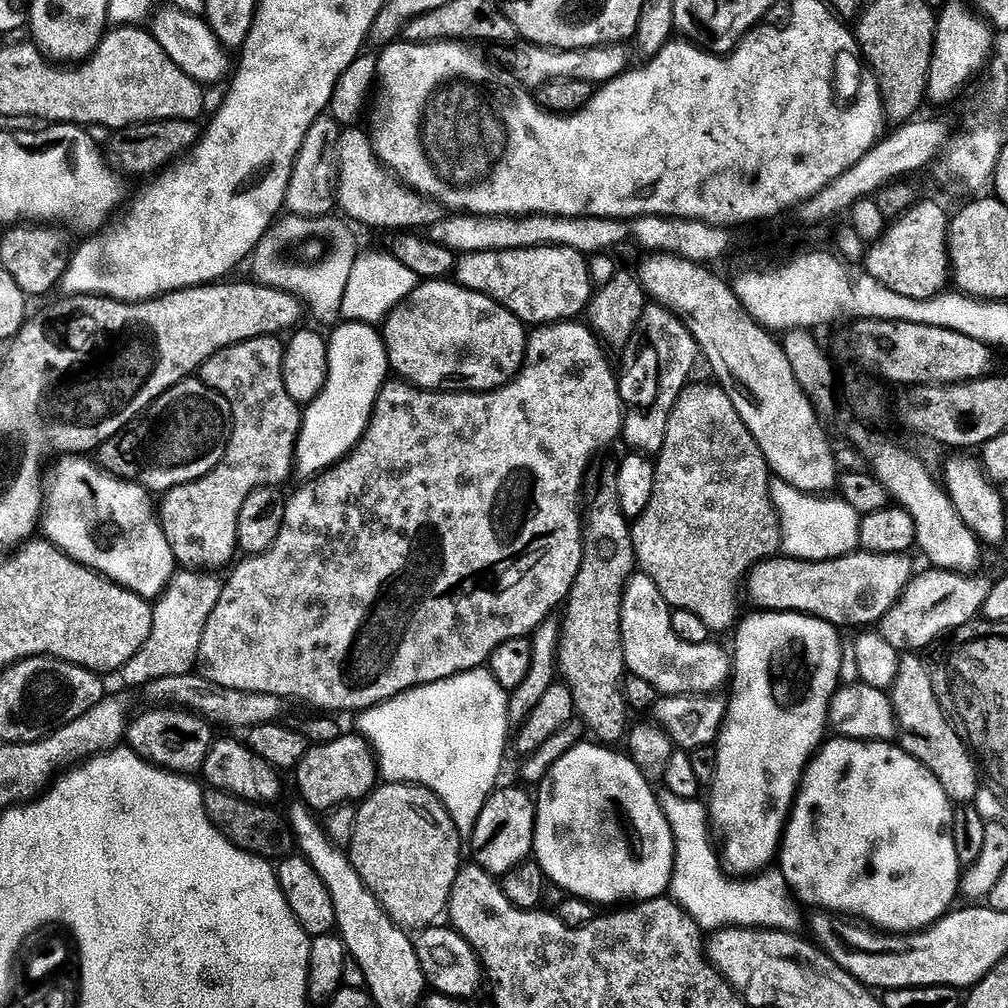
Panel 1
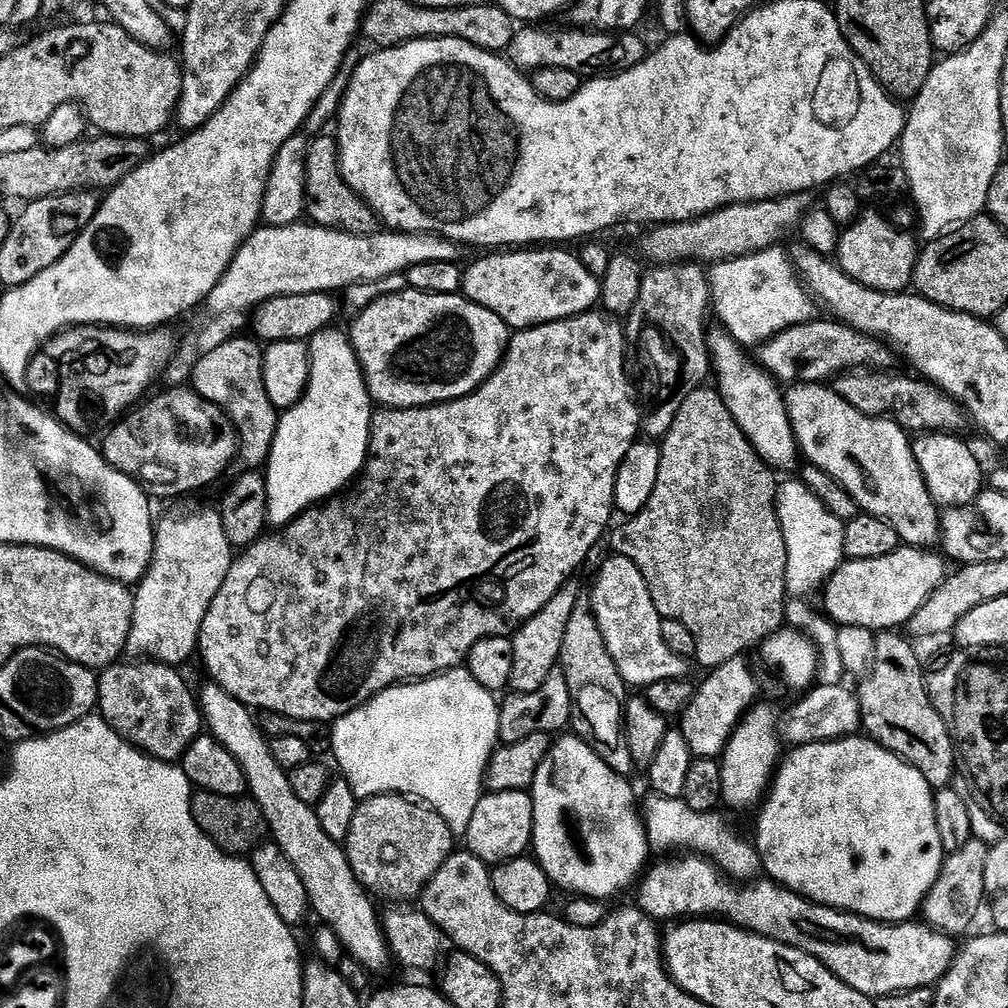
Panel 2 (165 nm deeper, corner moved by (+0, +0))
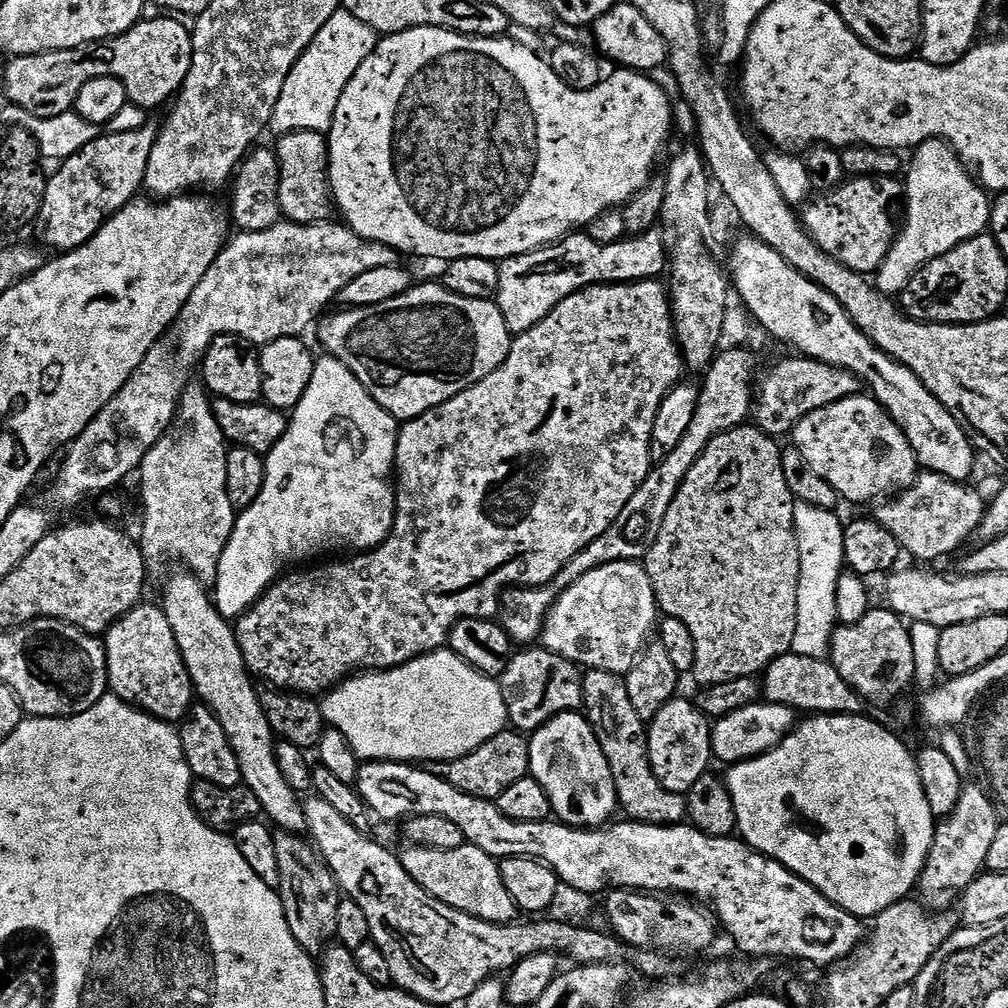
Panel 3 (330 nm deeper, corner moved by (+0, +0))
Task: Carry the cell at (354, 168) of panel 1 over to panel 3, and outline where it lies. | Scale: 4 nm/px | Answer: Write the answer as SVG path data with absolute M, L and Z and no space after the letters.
M285 132L274 144L280 163L280 210L285 221L293 224L322 224L334 212L332 185L328 182L328 138L322 132Z

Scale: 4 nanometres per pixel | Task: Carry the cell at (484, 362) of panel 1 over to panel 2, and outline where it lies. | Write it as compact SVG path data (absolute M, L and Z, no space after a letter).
M408 286L403 291L389 292L387 295L376 298L372 304L358 312L356 321L350 327L350 339L356 350L356 356L360 359L364 370L364 379L368 381L368 390L372 393L373 401L385 409L393 408L424 408L428 404L442 404L445 400L457 400L475 392L489 376L495 372L500 361L504 359L504 353L510 339L510 324L499 316L493 308L487 308L476 300L470 300L460 292L424 292L421 288Z

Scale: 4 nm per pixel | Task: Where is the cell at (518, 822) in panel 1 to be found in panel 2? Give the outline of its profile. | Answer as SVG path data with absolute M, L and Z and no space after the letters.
M527 791L488 792L480 797L466 833L467 847L489 862L512 860L533 847L536 830L536 801Z

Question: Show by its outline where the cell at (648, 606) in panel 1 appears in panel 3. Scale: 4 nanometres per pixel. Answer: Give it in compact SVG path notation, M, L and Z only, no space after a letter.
M615 560L582 574L582 578L561 593L548 609L542 644L547 651L565 656L585 669L627 674L657 628L656 595L643 563Z

